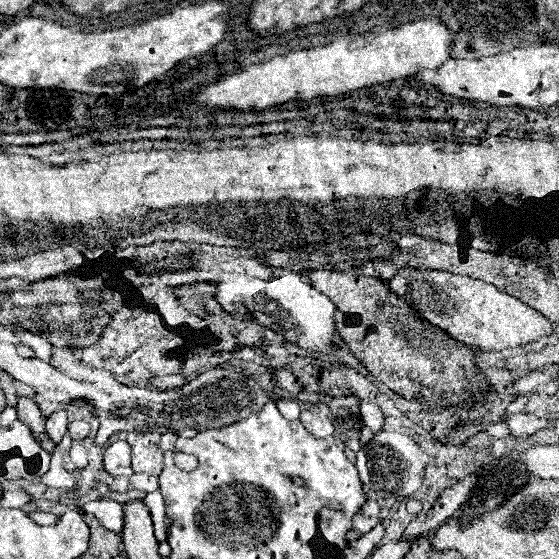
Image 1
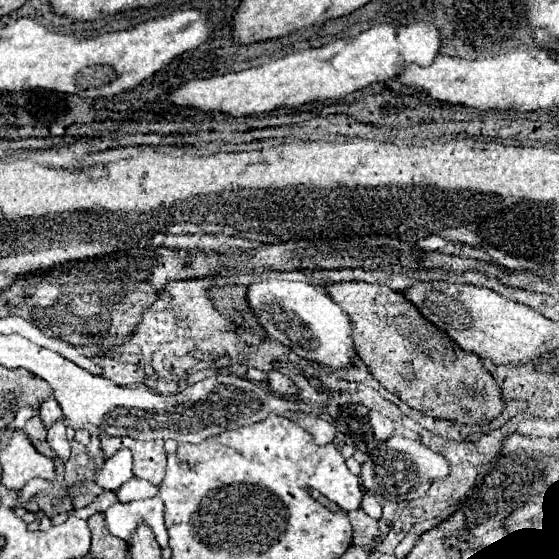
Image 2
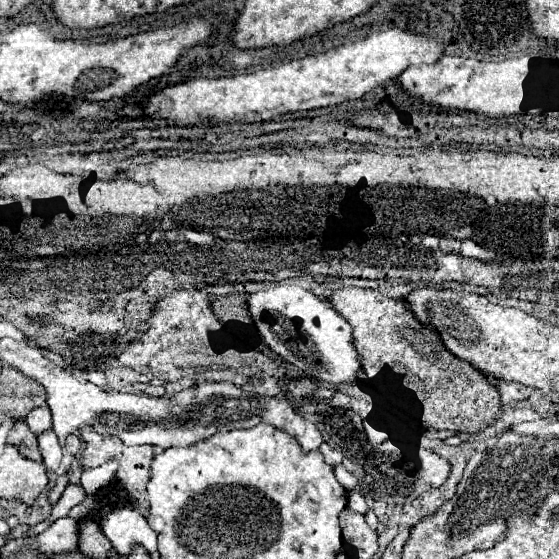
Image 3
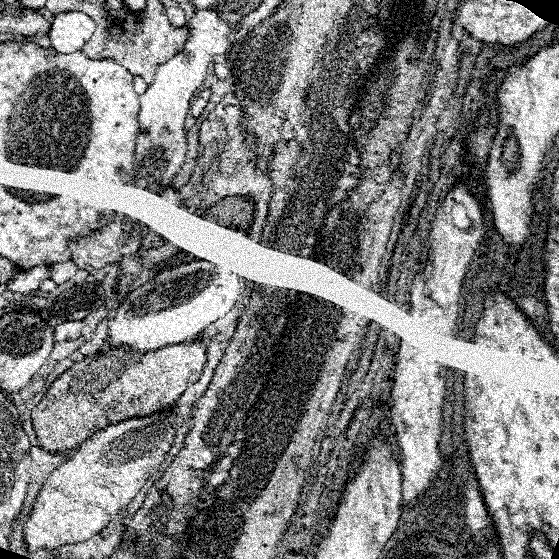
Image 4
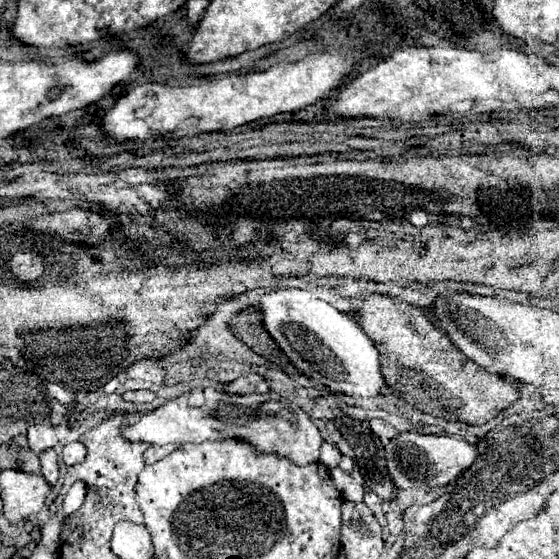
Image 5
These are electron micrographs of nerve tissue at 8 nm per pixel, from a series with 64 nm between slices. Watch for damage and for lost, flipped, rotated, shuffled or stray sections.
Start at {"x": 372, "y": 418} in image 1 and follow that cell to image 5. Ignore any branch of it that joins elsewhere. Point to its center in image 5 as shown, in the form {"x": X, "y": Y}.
{"x": 383, "y": 430}

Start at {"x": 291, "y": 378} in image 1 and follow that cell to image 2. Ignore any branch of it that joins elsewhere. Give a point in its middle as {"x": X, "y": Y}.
{"x": 278, "y": 381}

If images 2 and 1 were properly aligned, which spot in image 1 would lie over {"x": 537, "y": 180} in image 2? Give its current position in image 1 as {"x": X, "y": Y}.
{"x": 535, "y": 177}

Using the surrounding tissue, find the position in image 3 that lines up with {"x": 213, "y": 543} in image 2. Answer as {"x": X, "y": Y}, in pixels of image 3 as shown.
{"x": 202, "y": 545}

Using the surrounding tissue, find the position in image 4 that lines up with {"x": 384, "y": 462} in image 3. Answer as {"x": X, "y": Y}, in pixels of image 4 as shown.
{"x": 40, "y": 325}

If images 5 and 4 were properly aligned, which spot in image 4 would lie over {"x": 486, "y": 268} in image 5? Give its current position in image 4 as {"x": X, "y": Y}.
{"x": 168, "y": 488}

